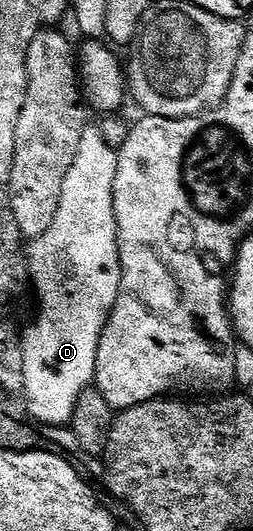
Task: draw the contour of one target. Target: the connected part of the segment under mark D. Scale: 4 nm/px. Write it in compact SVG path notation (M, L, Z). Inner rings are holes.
M95 126L85 127L78 154L74 154L74 162L62 182L58 212L48 229L26 248L30 284L34 292L36 288L40 313L36 324L22 332L22 399L28 407L27 415L37 425L67 425L81 393L96 378L100 335L108 324L122 282L114 218L117 170L117 149L102 142L102 134Z

